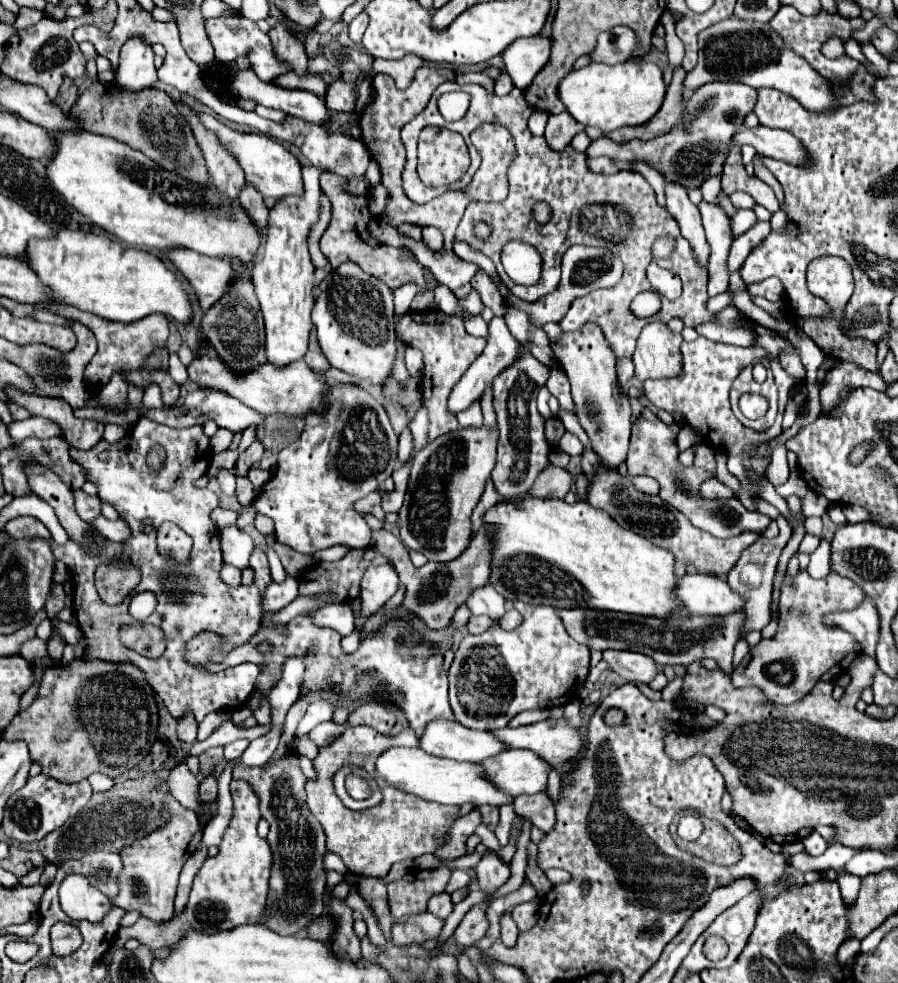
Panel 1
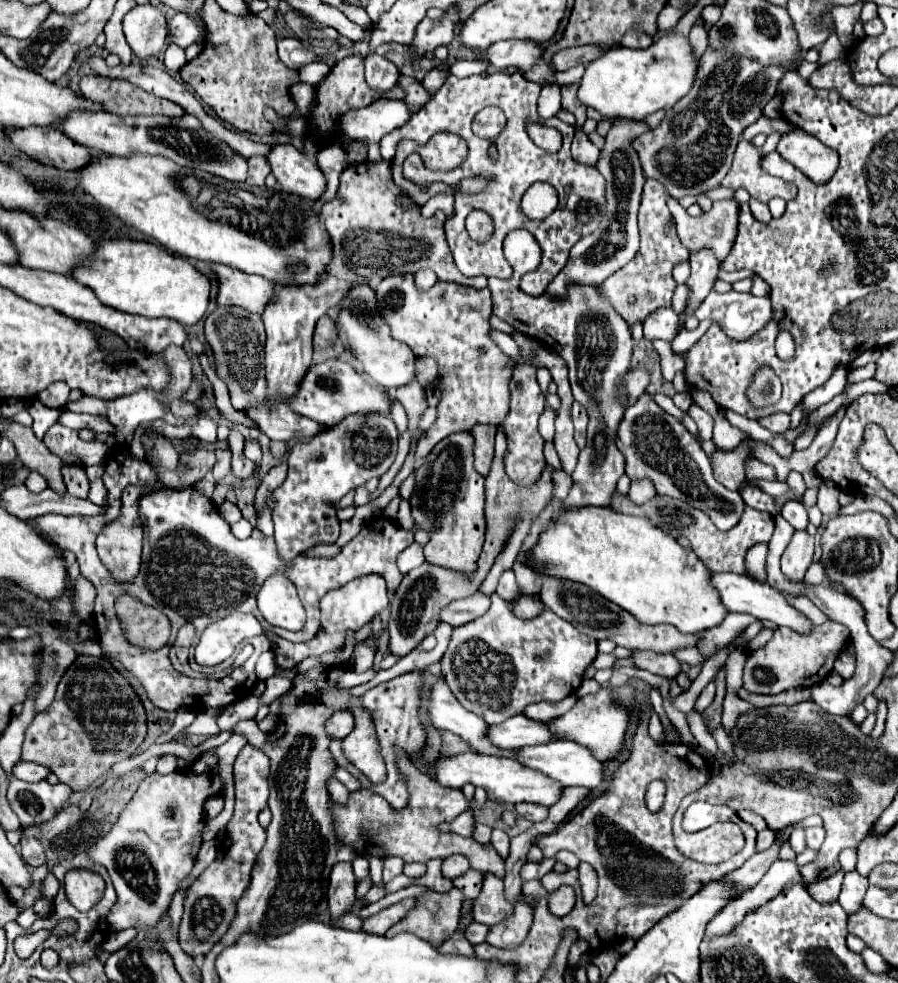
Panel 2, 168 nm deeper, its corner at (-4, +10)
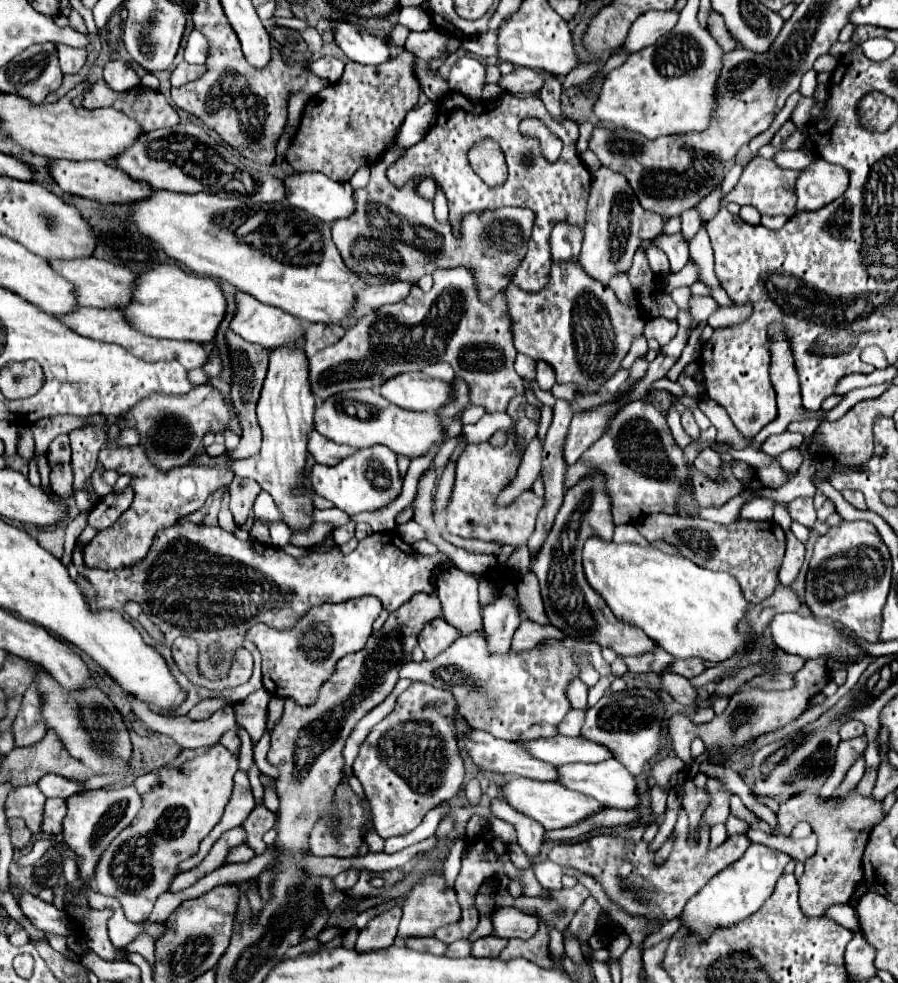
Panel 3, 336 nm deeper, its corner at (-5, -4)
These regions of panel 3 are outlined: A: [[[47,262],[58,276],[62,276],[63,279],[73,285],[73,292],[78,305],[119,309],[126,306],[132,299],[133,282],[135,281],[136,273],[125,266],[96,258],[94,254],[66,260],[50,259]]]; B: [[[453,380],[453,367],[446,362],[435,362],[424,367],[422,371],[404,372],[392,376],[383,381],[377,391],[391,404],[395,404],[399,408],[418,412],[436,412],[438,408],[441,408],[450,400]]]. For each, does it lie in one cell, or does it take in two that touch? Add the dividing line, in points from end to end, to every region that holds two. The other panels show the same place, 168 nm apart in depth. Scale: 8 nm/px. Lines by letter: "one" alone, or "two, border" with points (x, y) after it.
A: one
B: two, border (423, 370), (433, 378), (451, 383)

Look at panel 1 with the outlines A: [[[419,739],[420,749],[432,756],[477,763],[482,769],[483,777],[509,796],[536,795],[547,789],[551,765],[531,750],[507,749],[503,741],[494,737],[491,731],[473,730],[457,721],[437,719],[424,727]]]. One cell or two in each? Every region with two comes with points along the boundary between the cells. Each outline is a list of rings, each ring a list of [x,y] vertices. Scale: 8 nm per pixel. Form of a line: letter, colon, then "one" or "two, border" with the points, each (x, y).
A: two, border (505, 749), (497, 754), (481, 759), (477, 763)

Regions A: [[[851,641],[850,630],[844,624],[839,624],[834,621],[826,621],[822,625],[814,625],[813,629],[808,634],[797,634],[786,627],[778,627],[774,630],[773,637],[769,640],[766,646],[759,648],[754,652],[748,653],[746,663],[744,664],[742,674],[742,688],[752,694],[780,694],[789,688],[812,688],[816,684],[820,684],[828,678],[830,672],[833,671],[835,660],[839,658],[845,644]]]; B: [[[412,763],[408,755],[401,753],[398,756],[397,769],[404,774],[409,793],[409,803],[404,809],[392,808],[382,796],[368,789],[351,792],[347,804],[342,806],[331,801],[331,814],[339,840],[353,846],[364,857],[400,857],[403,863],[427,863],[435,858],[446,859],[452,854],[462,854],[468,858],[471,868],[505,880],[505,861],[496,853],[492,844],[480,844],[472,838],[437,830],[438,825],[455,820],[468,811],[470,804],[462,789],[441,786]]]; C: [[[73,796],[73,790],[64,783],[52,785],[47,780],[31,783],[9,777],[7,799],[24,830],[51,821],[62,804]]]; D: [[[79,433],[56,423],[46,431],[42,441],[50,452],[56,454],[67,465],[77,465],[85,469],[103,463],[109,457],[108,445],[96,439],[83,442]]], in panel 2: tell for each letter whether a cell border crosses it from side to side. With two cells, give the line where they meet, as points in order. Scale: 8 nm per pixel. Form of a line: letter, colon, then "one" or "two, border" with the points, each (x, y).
A: one
B: one
C: one
D: one

